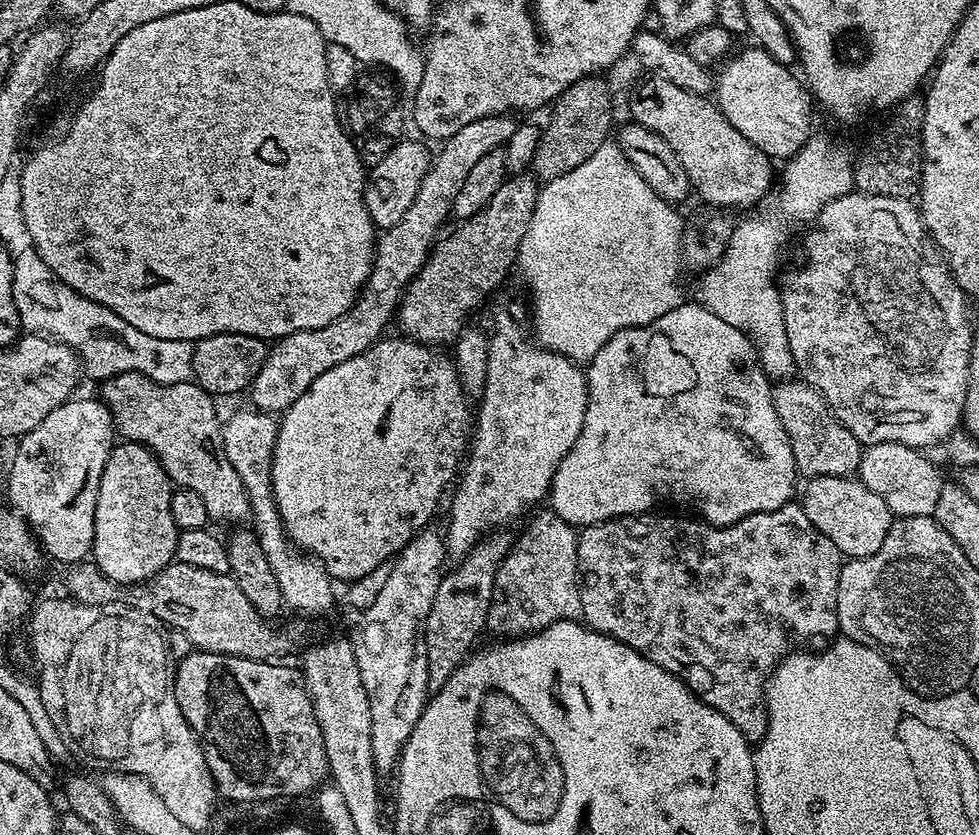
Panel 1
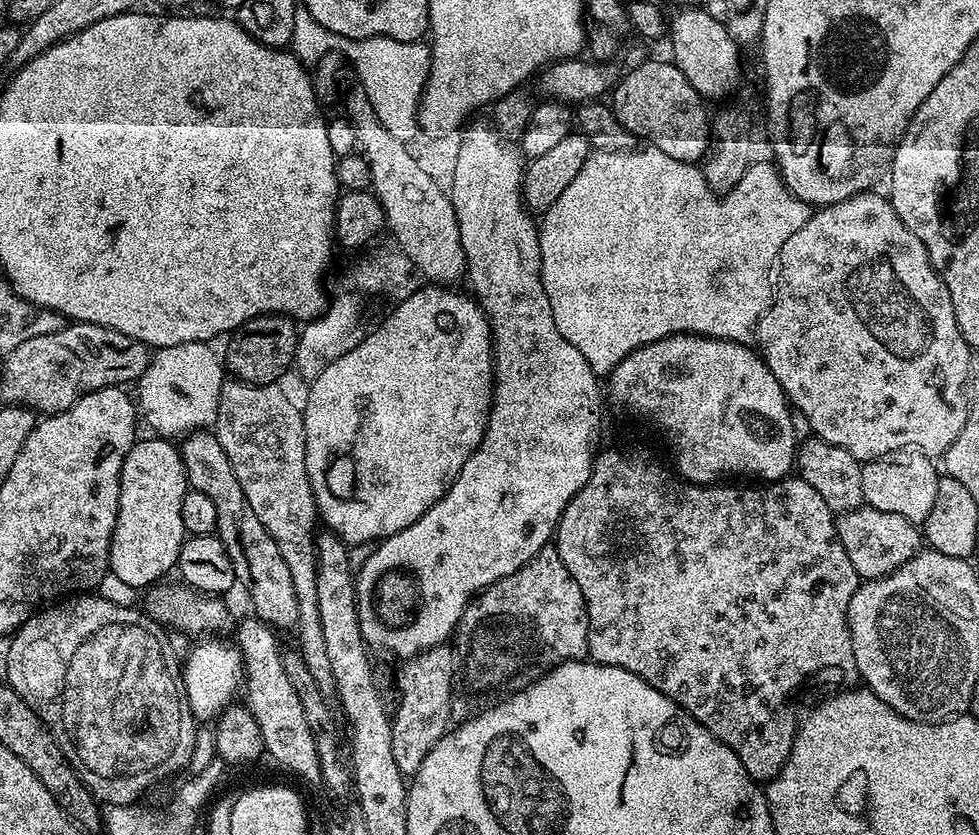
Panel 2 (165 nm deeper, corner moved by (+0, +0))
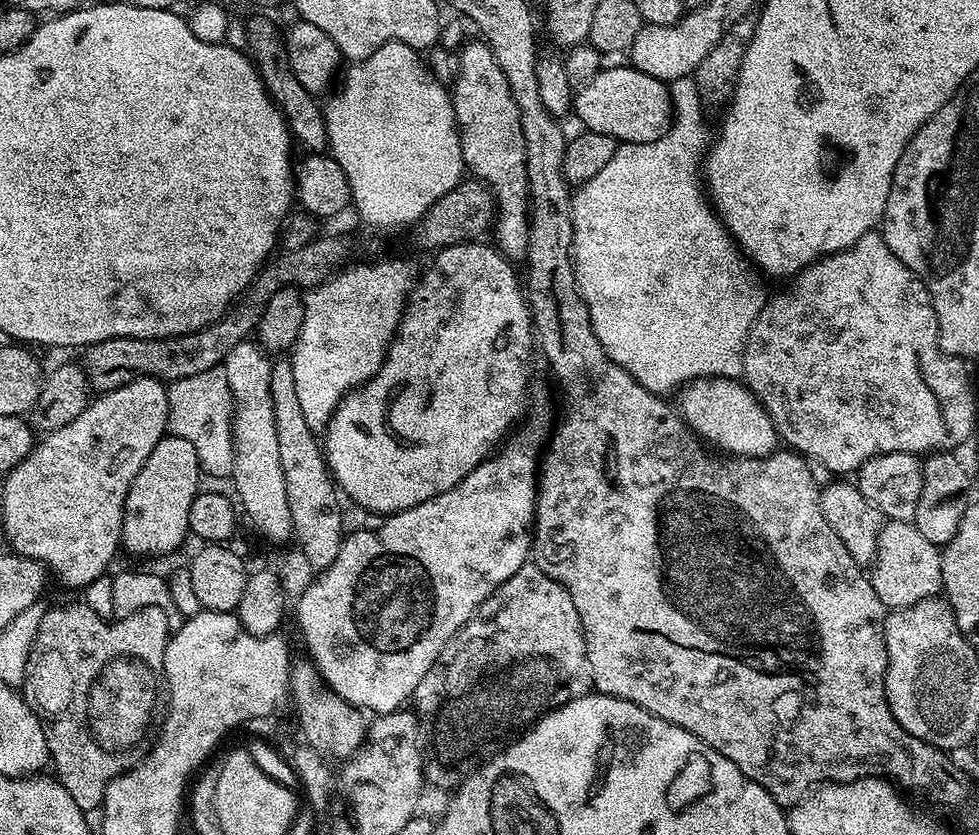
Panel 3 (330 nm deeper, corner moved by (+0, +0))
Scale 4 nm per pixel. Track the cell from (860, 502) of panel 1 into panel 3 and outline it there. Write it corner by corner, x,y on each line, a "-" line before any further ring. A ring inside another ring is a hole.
888,520
878,534
876,559
870,565
870,579
874,594
883,602
885,609
909,608
923,600
941,595
942,582
941,549
930,538
925,538
915,523
907,520

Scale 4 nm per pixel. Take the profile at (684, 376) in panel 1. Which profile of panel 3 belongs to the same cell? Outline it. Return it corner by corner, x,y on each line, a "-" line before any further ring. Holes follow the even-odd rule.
701,376
679,389
678,411
692,431
713,449
734,456
768,456
777,451
778,437
770,414
747,384
726,376

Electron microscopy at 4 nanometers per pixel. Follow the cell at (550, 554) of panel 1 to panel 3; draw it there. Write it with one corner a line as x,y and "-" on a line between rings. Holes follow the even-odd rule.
531,562
524,564
498,591
492,593
485,604
480,605
480,611
463,628
459,628
452,635
450,642
446,642
442,654
438,654
434,666
430,666
430,670
426,670
422,682
418,682
414,697
414,711
422,733
425,781
431,787
433,784
436,788
449,788
449,790
459,788
480,767
483,761
495,756
497,752
527,732
544,713
552,711
553,708
560,708
574,698
589,695
592,691
590,662
586,658
584,631
582,630
582,622
578,618
578,610
574,610
574,598
570,598
568,591
558,582
554,582
554,578
542,574
542,570
538,570
535,564

